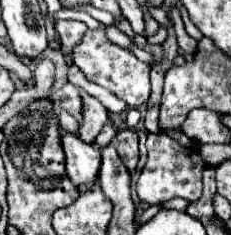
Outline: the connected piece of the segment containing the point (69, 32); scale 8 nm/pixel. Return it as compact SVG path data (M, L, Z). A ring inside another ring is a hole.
M57 20L57 22L55 22L55 30L59 32L59 36L61 36L61 42L63 42L61 54L72 54L73 46L76 46L77 42L81 40L83 32L87 30L87 26L85 26L83 22Z

